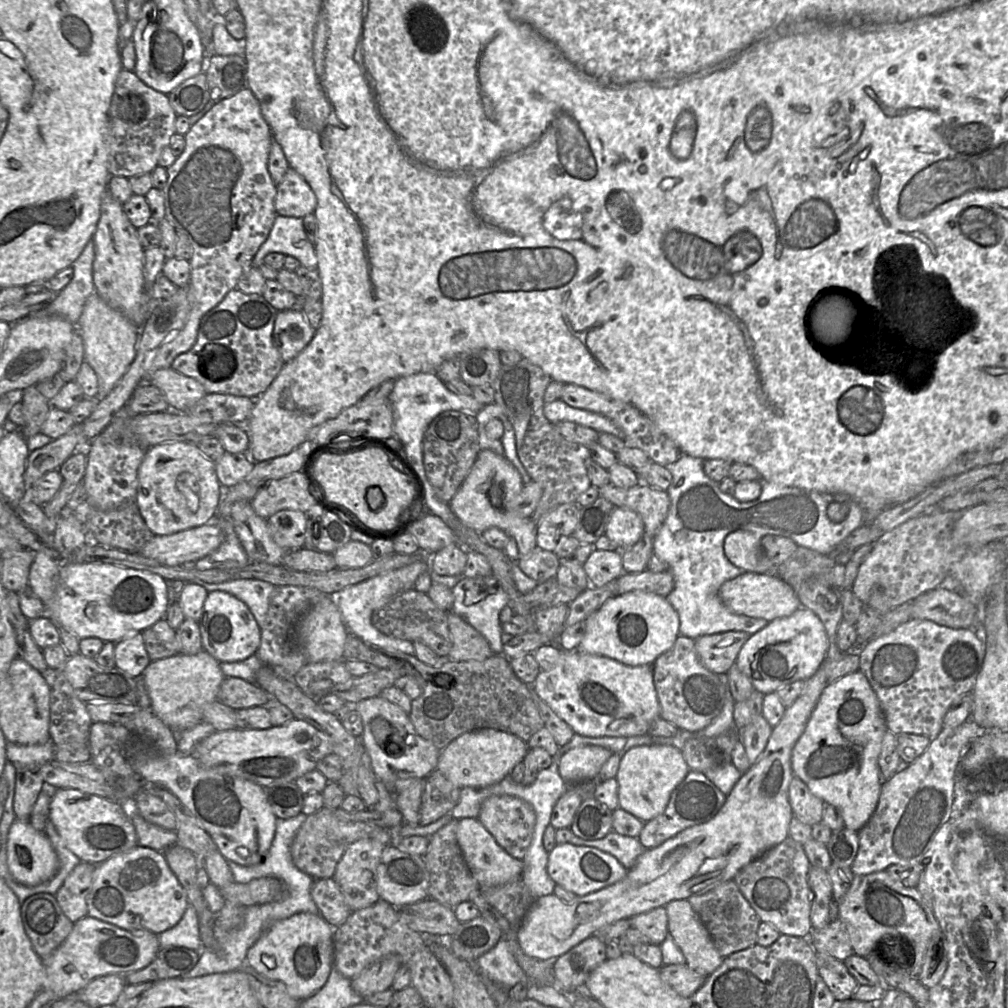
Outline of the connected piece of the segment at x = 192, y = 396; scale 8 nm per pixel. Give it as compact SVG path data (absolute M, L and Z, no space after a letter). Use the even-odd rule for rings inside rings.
M171 367L154 372L149 382L161 391L171 411L186 411L207 394L201 383Z

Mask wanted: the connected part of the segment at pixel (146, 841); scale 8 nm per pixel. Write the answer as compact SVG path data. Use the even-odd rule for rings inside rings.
M135 798L121 802L125 813L132 821L137 838L137 845L148 847L163 852L168 847L177 843L175 831L161 828L146 821L138 812L135 806Z

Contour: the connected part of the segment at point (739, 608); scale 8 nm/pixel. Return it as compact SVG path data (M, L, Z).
M744 572L723 583L719 589L721 601L733 612L768 622L792 615L802 607L793 587L776 574Z

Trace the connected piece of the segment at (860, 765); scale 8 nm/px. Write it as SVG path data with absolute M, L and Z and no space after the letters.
M857 671L841 677L823 690L791 756L793 774L807 784L810 791L826 804L838 807L844 827L859 831L870 819L879 799L882 782L878 758L887 726L879 701L865 675Z

